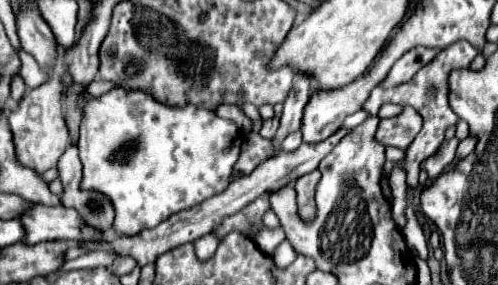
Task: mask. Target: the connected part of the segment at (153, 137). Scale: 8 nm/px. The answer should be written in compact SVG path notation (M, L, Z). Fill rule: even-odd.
M122 87L112 89L106 95L100 95L96 99L90 99L84 107L84 119L82 119L82 127L80 127L80 161L84 165L84 179L82 179L82 187L86 189L96 189L102 191L104 195L108 195L114 203L116 209L116 219L114 219L114 229L118 235L136 235L142 229L148 227L156 227L162 219L168 219L170 215L184 211L186 207L194 207L198 203L202 203L204 199L222 193L228 187L228 179L232 173L232 165L238 161L238 151L242 145L242 133L238 131L238 127L234 123L230 123L228 119L220 119L218 115L214 115L212 111L202 111L198 107L166 107L164 103L156 103L156 99L150 99L150 95L142 93L142 91L126 91Z

